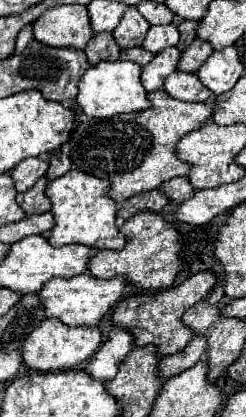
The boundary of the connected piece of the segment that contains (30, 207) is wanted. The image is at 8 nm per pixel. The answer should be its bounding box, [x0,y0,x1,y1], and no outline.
[16,177,50,215]

